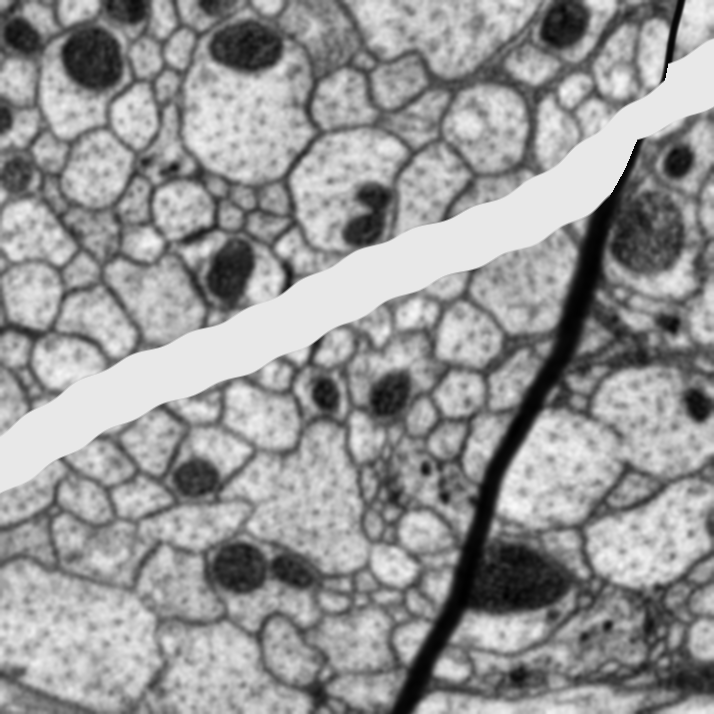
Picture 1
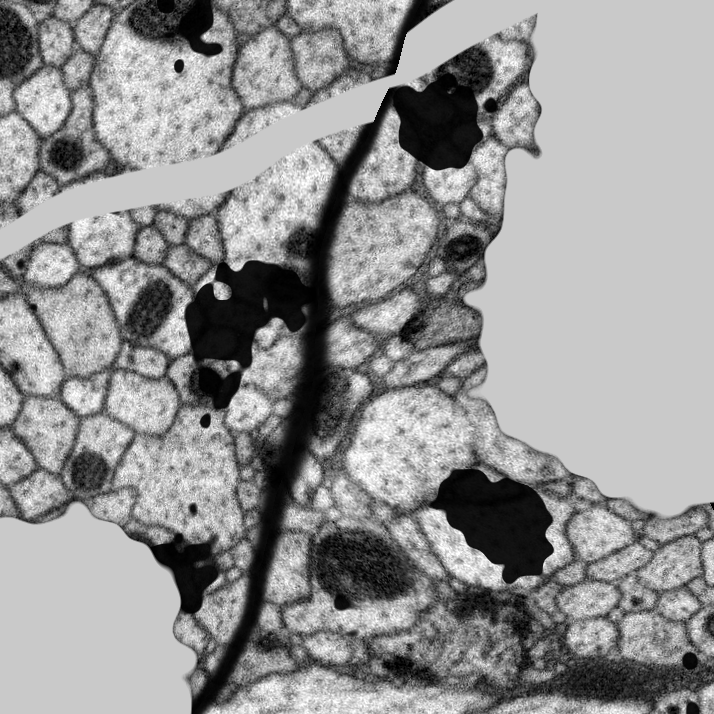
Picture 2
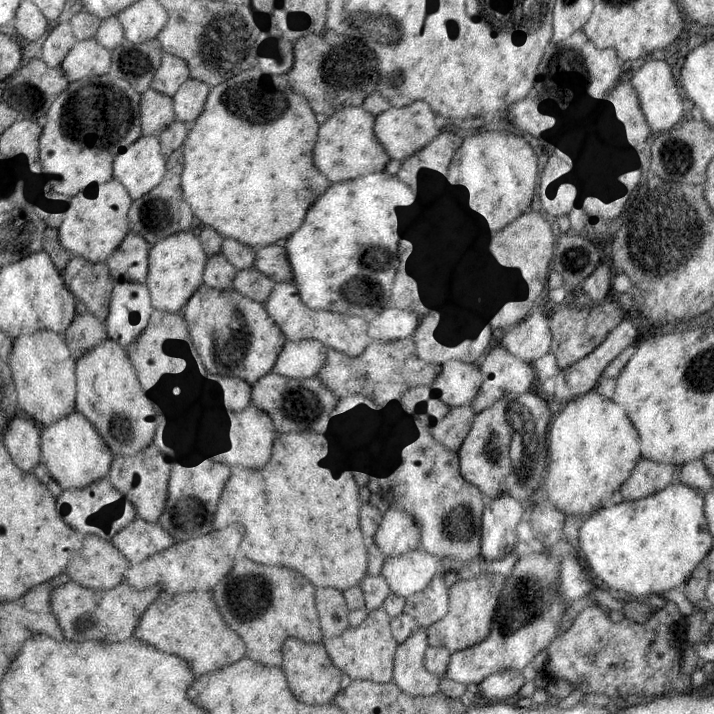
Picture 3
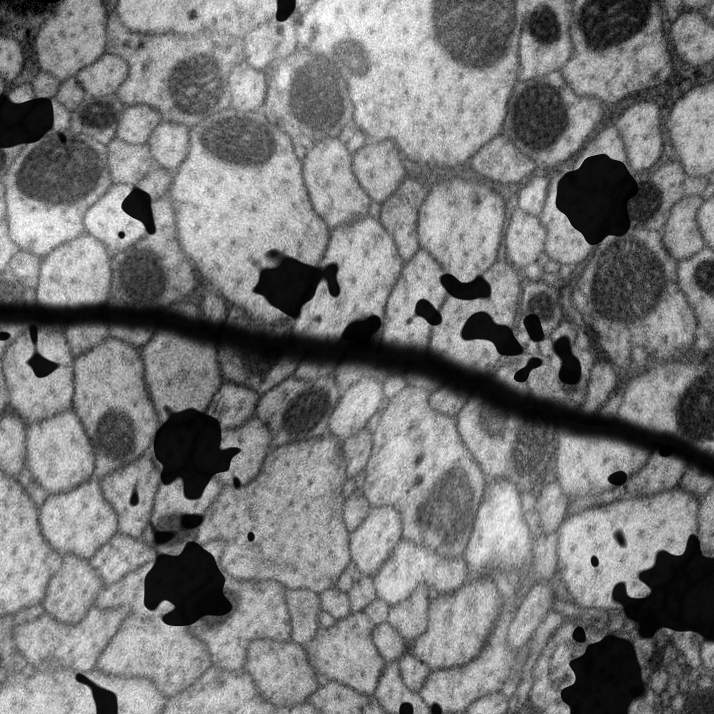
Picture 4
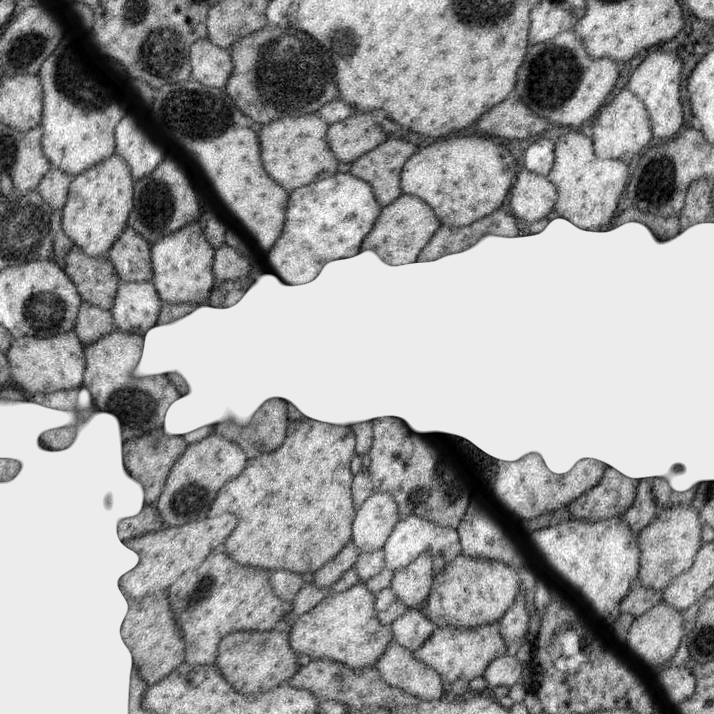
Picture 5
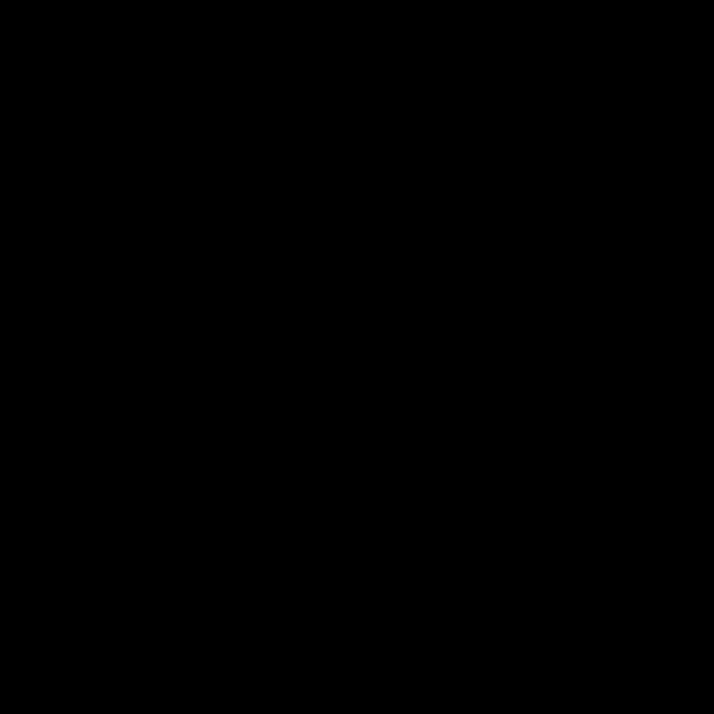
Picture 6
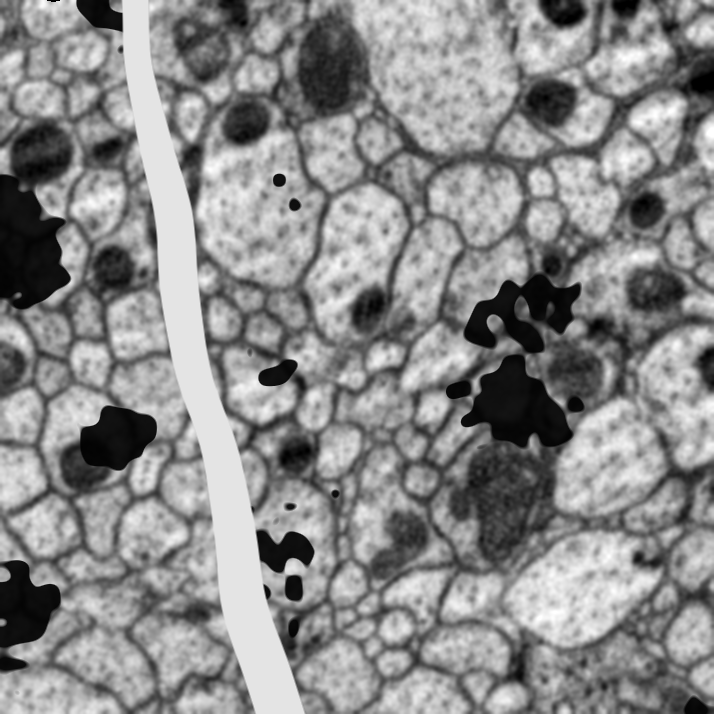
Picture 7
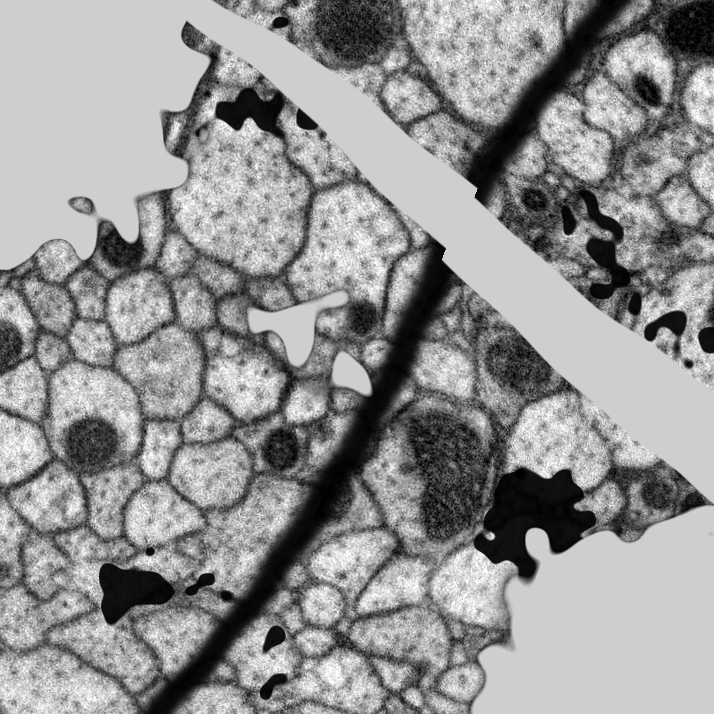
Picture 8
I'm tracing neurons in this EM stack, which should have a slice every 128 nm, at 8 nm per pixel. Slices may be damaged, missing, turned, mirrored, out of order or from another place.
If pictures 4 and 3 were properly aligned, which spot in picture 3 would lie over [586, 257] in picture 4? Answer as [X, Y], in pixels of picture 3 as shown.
[625, 212]

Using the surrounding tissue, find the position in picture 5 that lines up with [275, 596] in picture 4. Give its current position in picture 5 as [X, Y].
[270, 580]

